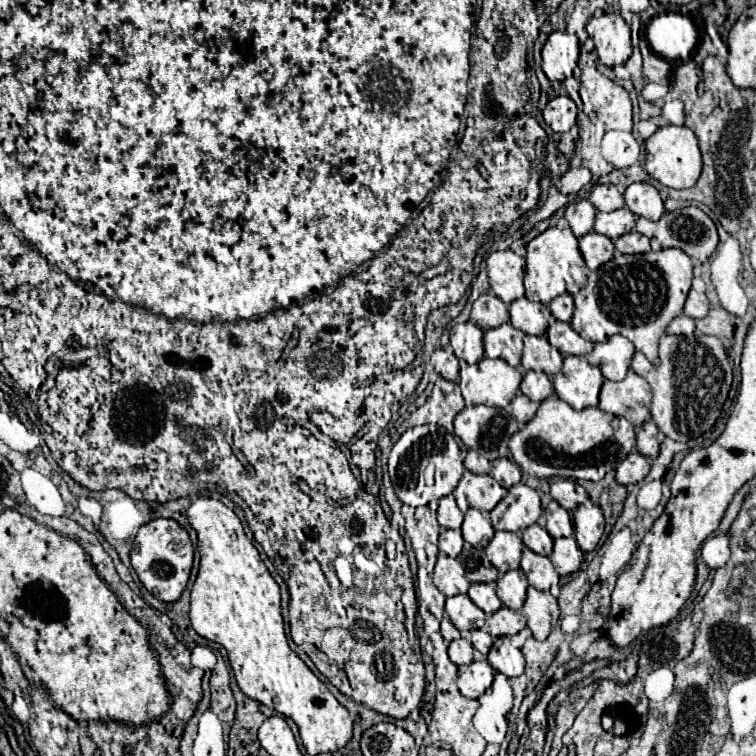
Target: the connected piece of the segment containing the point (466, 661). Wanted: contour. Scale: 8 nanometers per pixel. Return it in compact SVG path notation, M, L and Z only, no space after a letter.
M458 639L458 641L452 641L450 647L448 647L448 655L450 655L450 661L456 663L458 667L464 667L464 665L470 665L474 659L474 647L472 643L468 643L468 639Z

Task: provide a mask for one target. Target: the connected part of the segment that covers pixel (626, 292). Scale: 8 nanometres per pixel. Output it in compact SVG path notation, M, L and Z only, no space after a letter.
M660 249L642 255L622 255L616 251L608 263L604 263L598 271L590 273L588 285L574 295L576 311L572 317L572 329L592 343L602 343L608 337L620 333L634 343L636 351L642 351L648 357L648 361L656 363L658 341L664 335L666 325L682 313L686 295L690 291L690 283L692 283L692 261L680 249Z

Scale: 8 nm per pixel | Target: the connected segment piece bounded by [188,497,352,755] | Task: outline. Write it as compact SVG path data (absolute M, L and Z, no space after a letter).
M202 497L188 507L188 521L198 533L198 551L200 551L200 571L190 595L190 621L196 633L204 639L218 641L220 645L226 647L240 689L250 699L256 699L266 707L290 717L298 725L300 737L310 755L328 753L344 747L348 739L352 739L352 719L346 707L338 703L338 699L328 691L328 687L290 649L280 611L280 587L272 579L264 561L260 559L258 549L246 537L238 515L224 503L210 497Z

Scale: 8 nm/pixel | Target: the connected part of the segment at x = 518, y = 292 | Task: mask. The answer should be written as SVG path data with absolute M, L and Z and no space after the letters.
M496 251L486 259L490 267L490 287L506 305L524 297L524 257L518 257L514 251Z

